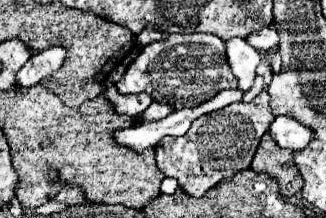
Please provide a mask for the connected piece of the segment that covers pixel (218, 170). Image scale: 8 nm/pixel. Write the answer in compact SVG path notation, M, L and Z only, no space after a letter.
M265 83L263 91L251 103L231 103L221 111L199 117L181 137L163 137L155 147L159 169L167 177L175 177L181 189L193 197L205 195L205 191L217 185L221 179L233 177L237 171L247 169L253 161L261 135L275 119L269 105L267 87L269 85Z

